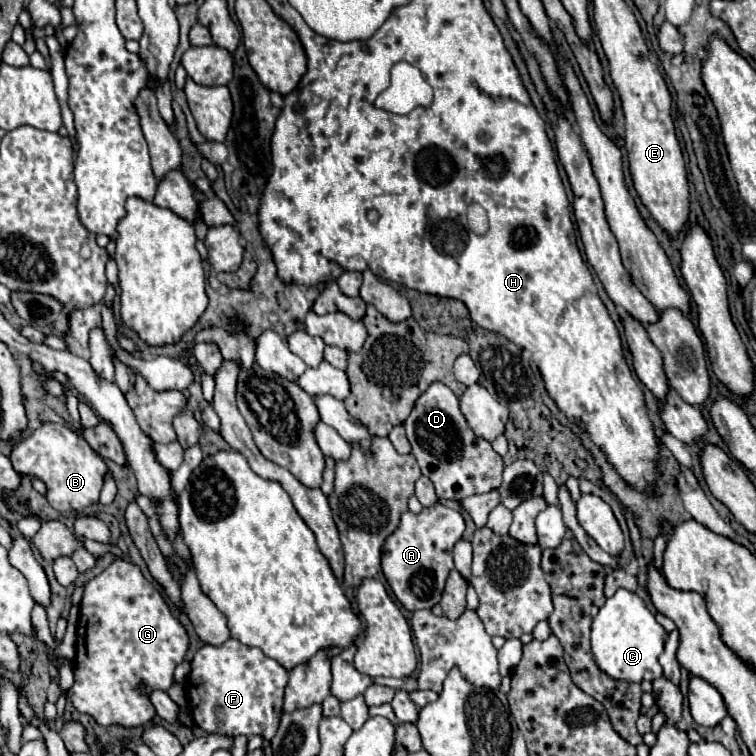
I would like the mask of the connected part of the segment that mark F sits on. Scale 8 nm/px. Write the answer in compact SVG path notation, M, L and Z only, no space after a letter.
M228 639L218 647L202 645L190 665L192 671L186 683L186 693L190 697L194 723L200 729L224 735L274 737L282 717L284 687L288 683L288 671L280 663L266 657L258 647Z

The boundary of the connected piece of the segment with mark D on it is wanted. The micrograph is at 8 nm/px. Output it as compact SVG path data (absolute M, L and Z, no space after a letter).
M432 383L416 401L412 413L404 421L406 437L412 447L422 475L428 475L436 487L438 497L466 499L478 493L498 489L502 483L502 457L492 449L486 439L480 439L468 427L460 413L456 395L444 383Z

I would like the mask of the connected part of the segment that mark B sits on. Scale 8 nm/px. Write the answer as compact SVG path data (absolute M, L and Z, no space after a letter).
M44 423L28 439L22 439L14 447L10 461L20 475L38 477L48 485L46 499L56 511L78 511L90 503L96 503L108 473L104 459L92 447L88 447L84 439L66 425L58 423Z

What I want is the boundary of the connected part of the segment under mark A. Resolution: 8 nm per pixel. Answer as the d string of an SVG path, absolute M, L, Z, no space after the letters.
M436 503L434 507L424 507L418 515L406 511L398 529L386 539L382 547L382 571L392 587L398 601L408 611L432 609L440 603L446 579L454 569L452 549L462 539L466 523L460 511Z

